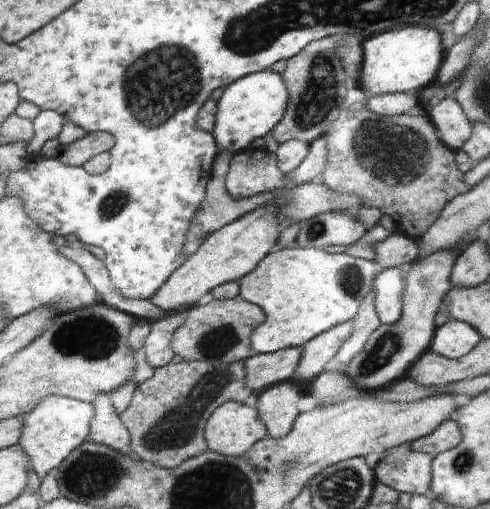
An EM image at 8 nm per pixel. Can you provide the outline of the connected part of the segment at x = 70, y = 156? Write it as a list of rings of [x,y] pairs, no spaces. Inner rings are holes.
[[[87,132],[78,141],[69,144],[60,144],[54,157],[65,166],[83,167],[95,155],[109,152],[114,145],[114,136],[108,132]]]

